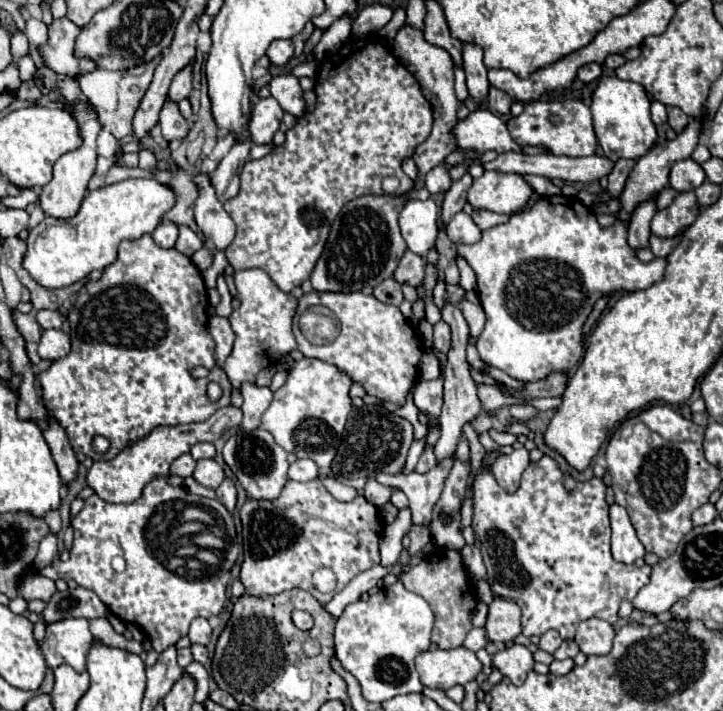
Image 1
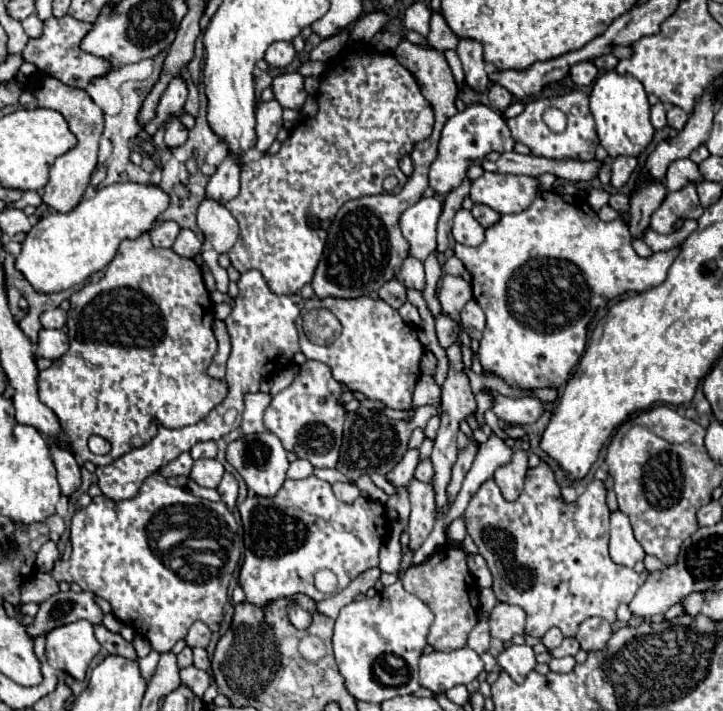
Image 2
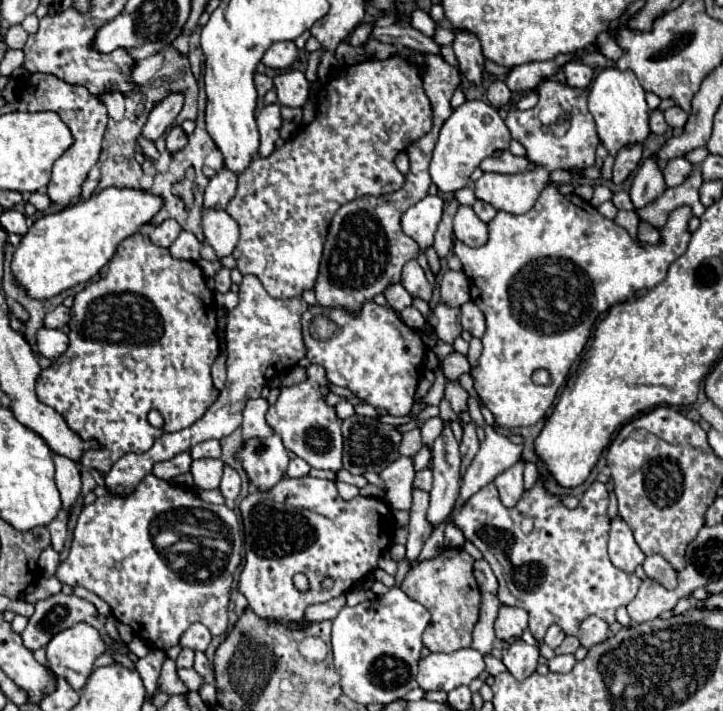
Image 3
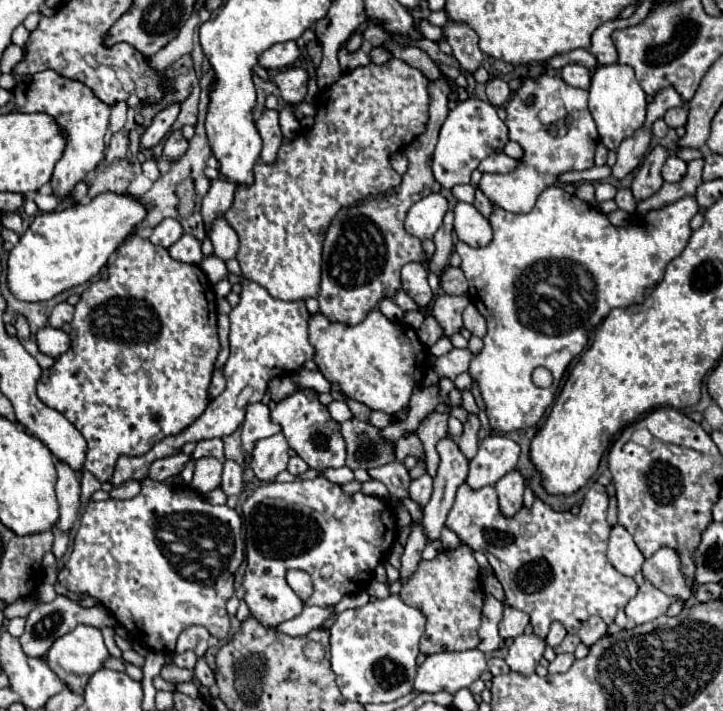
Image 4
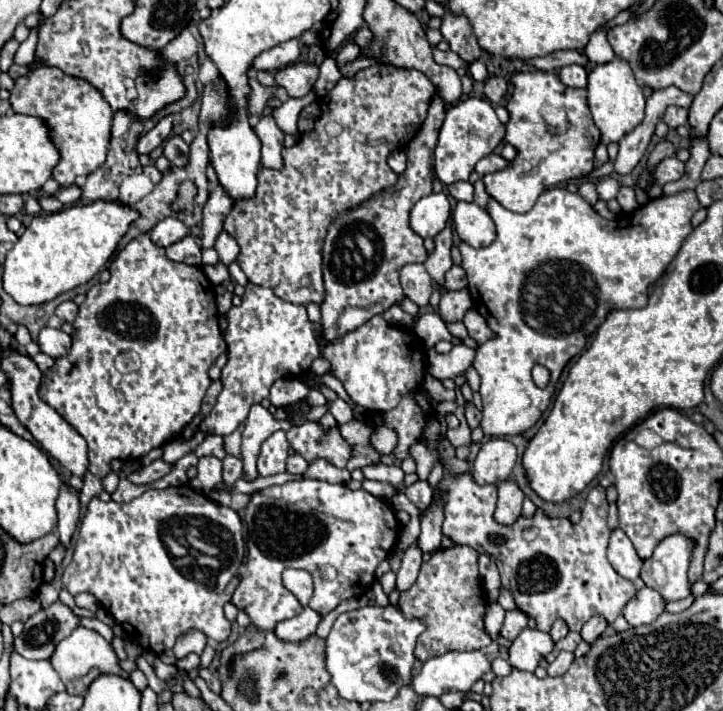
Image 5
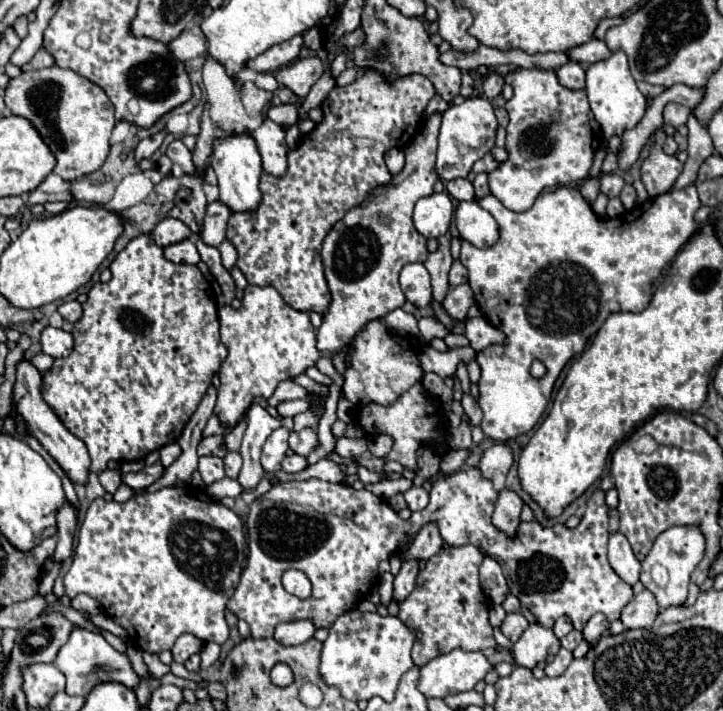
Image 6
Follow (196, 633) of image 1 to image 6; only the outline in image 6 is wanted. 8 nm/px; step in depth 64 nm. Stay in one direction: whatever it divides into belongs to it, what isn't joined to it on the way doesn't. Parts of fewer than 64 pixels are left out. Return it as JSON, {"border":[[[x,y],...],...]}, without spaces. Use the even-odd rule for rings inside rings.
{"border":[[[188,634],[180,636],[180,638],[176,640],[176,644],[172,646],[172,656],[174,656],[174,662],[184,664],[184,662],[186,662],[192,654],[200,652],[200,648],[202,648],[202,642],[200,642],[196,636],[188,636]]]}

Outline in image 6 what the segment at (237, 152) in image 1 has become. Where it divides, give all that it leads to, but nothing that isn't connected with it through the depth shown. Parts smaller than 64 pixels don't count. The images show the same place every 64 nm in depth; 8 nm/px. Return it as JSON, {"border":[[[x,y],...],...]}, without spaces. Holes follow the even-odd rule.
{"border":[[[214,202],[206,208],[206,218],[200,230],[200,238],[208,246],[220,246],[226,240],[226,224],[228,224],[230,214],[232,212],[220,202]]]}

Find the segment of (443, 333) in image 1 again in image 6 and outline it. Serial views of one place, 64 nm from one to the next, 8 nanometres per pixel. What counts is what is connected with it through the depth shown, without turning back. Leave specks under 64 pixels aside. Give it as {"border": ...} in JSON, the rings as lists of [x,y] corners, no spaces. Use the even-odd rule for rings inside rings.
{"border":[[[460,284],[450,288],[446,300],[444,300],[444,310],[456,318],[456,320],[464,320],[468,314],[468,308],[474,304],[474,292],[468,284]]]}

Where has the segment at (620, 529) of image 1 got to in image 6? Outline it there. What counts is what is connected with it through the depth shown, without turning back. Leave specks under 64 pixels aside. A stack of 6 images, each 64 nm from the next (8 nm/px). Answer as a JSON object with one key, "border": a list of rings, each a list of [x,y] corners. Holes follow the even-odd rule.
{"border":[[[616,532],[610,536],[610,544],[608,544],[608,562],[612,566],[612,570],[630,586],[634,586],[638,582],[638,574],[640,574],[640,562],[636,560],[628,540],[624,534]]]}

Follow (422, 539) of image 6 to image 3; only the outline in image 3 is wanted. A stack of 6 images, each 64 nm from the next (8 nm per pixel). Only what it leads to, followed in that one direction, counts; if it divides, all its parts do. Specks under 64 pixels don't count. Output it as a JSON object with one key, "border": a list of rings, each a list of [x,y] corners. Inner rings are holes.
{"border":[[[446,422],[442,436],[434,442],[434,488],[430,492],[430,506],[428,506],[428,522],[432,528],[440,526],[452,512],[456,504],[460,486],[462,486],[462,472],[460,472],[460,452],[458,442]]]}

